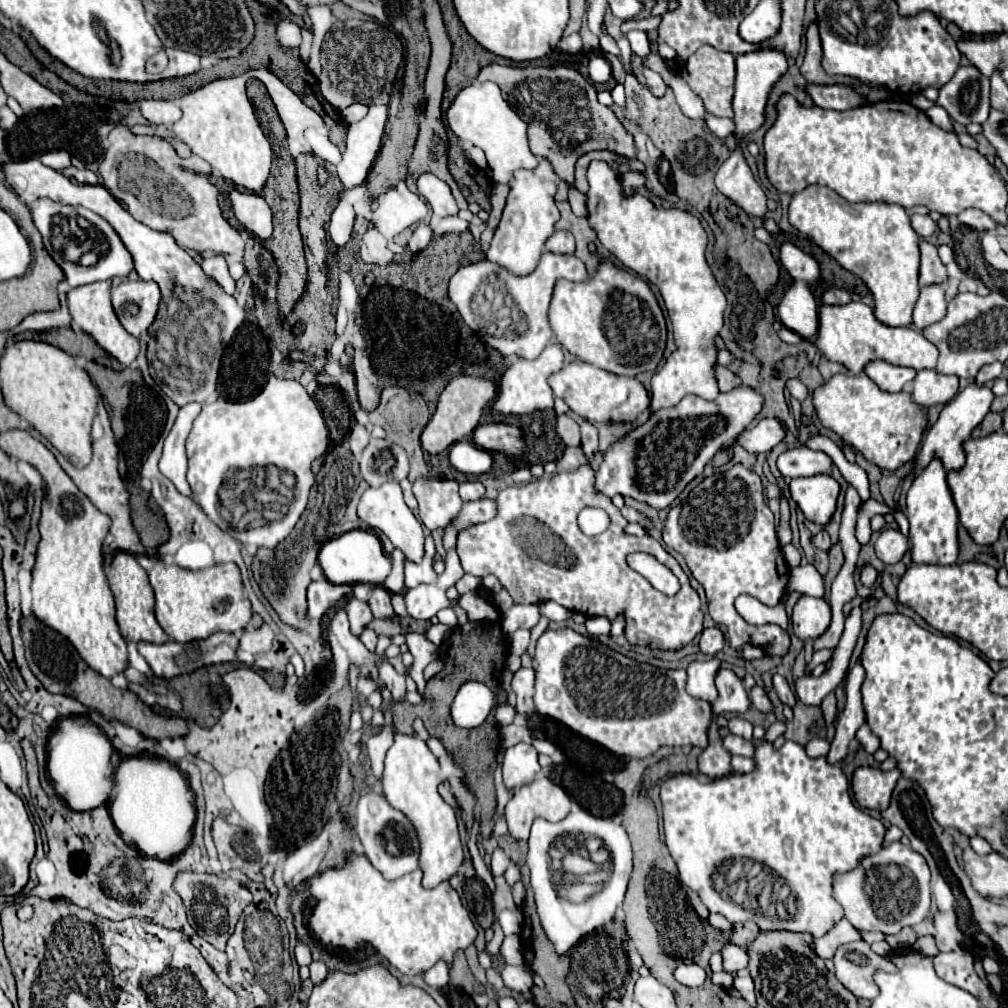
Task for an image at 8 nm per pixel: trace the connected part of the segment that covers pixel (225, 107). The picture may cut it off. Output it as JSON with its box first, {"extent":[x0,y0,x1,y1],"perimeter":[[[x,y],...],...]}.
{"extent":[174,72,274,192],"perimeter":[[[248,72],[244,76],[220,78],[182,96],[182,118],[174,124],[174,132],[178,140],[190,146],[192,154],[210,162],[222,178],[234,182],[236,186],[244,186],[246,190],[260,192],[268,180],[274,152],[270,142],[264,140],[252,112],[252,104],[246,96],[248,80]]]}

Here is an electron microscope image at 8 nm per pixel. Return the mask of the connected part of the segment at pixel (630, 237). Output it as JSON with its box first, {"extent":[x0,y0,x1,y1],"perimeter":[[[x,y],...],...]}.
{"extent":[588,162,726,410],"perimeter":[[[606,162],[590,164],[588,182],[588,220],[598,232],[602,246],[608,248],[624,268],[648,278],[648,282],[660,288],[672,320],[678,350],[652,378],[652,410],[670,408],[686,394],[714,400],[718,396],[714,378],[714,338],[724,322],[726,296],[704,258],[708,244],[704,228],[690,212],[674,208],[672,212],[664,212],[654,208],[652,202],[640,194],[624,196],[618,174]]]}

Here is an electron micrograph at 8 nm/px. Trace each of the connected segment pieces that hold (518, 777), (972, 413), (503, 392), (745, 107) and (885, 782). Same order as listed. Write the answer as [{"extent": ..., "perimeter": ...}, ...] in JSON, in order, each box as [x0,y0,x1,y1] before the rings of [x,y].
[{"extent":[504,742,540,790],"perimeter":[[[520,742],[504,752],[504,784],[508,790],[520,788],[534,780],[534,774],[540,770],[538,752],[532,744]]]},{"extent":[918,382,994,470],"perimeter":[[[976,382],[968,384],[962,392],[956,394],[956,398],[952,398],[944,410],[940,412],[938,420],[932,424],[930,432],[924,438],[924,444],[918,452],[918,468],[924,468],[932,458],[940,458],[944,462],[946,470],[960,470],[964,466],[964,450],[962,450],[962,442],[970,436],[970,432],[982,422],[982,418],[990,412],[990,407],[994,400],[994,392],[988,386],[980,386]]]},{"extent":[494,344,564,414],"perimeter":[[[558,344],[546,346],[546,350],[536,358],[536,360],[516,360],[500,378],[498,386],[498,396],[494,400],[494,410],[500,414],[532,414],[536,410],[550,410],[554,408],[554,394],[552,388],[548,386],[548,376],[558,372],[564,364],[564,354]]]},{"extent":[734,50,788,142],"perimeter":[[[758,50],[750,54],[736,56],[736,92],[734,92],[734,124],[736,124],[736,142],[746,140],[748,134],[756,132],[766,122],[766,104],[774,84],[786,74],[788,62],[786,56],[778,50]]]},{"extent":[852,768,900,810],"perimeter":[[[858,768],[852,778],[856,802],[870,810],[886,810],[892,798],[892,790],[900,778],[900,770],[880,772],[876,768]]]}]

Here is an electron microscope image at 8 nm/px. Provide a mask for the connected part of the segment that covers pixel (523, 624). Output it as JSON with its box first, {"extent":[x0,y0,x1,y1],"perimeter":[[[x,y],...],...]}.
{"extent":[502,604,540,634],"perimeter":[[[514,604],[512,608],[508,608],[504,614],[502,614],[502,630],[506,634],[512,634],[516,632],[518,628],[534,628],[540,620],[540,610],[536,604]]]}

